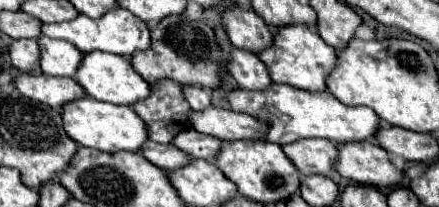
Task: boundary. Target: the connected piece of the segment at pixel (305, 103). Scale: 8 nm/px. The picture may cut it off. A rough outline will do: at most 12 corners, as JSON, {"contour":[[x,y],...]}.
{"contour":[[272,83],[226,89],[230,109],[268,123],[266,141],[372,139],[372,109]]}

